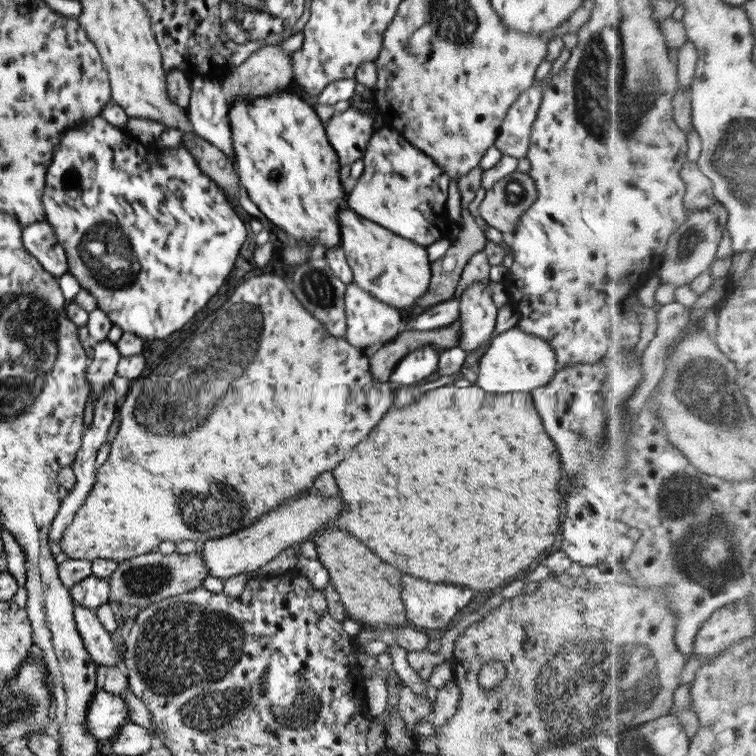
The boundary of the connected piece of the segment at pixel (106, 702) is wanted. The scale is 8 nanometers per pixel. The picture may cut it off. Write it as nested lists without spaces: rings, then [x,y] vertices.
[[[97,691],[90,697],[87,703],[87,713],[85,713],[85,728],[95,740],[110,740],[118,732],[118,728],[128,721],[127,706],[120,695],[112,695],[108,692]]]

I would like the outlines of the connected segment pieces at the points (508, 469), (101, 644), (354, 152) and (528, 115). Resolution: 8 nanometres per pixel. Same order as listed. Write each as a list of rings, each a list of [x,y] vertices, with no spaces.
[[[471,384],[462,388],[443,385],[423,392],[403,408],[389,408],[379,420],[379,424],[369,432],[369,436],[357,444],[347,458],[343,458],[337,466],[330,470],[337,488],[338,496],[345,502],[343,509],[334,520],[317,528],[306,540],[313,540],[324,531],[344,531],[355,536],[362,544],[365,544],[371,553],[374,553],[381,561],[393,566],[403,574],[411,574],[415,578],[423,578],[427,582],[449,582],[457,586],[467,586],[473,590],[491,590],[499,584],[505,584],[513,580],[523,568],[527,568],[539,552],[545,553],[554,545],[559,530],[559,456],[555,452],[555,444],[549,440],[549,436],[541,428],[541,420],[535,412],[531,395],[525,392],[507,392],[505,394],[488,393],[477,385]]]
[[[73,603],[75,628],[81,637],[83,648],[96,665],[121,667],[121,652],[118,652],[108,633],[97,620],[94,611]]]
[[[348,107],[344,112],[333,113],[324,132],[337,156],[337,164],[349,166],[363,158],[363,152],[373,132],[373,118],[375,110],[371,114],[362,114]]]
[[[534,81],[532,86],[521,92],[517,101],[511,104],[499,125],[493,144],[503,156],[514,159],[526,156],[531,125],[535,121],[541,97],[540,82]]]

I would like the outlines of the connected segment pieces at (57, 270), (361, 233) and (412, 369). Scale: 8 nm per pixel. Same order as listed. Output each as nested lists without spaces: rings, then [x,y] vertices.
[[[35,222],[21,229],[21,244],[35,260],[55,277],[67,272],[67,260],[61,244],[55,240],[53,228],[45,222]]]
[[[339,209],[337,226],[340,247],[351,269],[353,282],[373,298],[397,309],[397,312],[418,311],[417,298],[425,293],[431,282],[430,262],[425,247],[393,234],[351,209]]]
[[[421,346],[401,357],[389,373],[391,384],[413,384],[436,372],[439,350],[435,346]]]

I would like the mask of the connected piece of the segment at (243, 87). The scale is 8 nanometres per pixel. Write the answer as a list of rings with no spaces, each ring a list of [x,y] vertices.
[[[280,44],[262,45],[238,66],[228,70],[225,76],[216,78],[218,84],[229,83],[225,99],[228,106],[234,102],[235,97],[259,97],[277,91],[288,89],[293,77],[292,54],[283,52]]]

